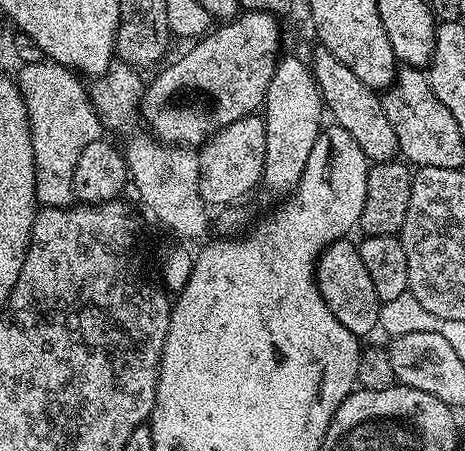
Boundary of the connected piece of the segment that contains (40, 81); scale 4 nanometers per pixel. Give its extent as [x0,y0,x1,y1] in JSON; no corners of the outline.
[16,59,104,209]

